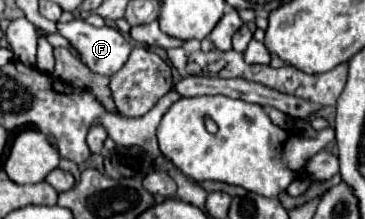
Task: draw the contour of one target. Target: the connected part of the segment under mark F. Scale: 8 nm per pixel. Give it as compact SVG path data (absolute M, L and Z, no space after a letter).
M73 19L69 23L57 23L57 33L79 53L83 65L97 75L115 75L131 53L131 45L115 27L105 25L97 29L83 19Z

